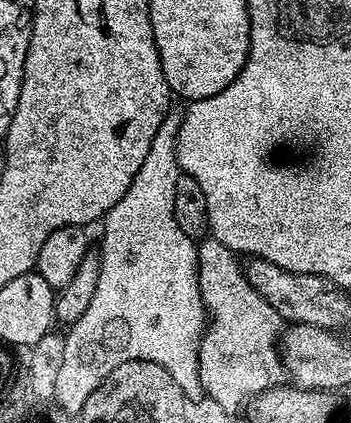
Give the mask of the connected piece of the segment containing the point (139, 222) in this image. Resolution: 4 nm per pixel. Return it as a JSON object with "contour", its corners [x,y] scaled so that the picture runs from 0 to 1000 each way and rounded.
{"contour":[[[481,260],[359,466],[291,520],[296,558],[279,577],[291,645],[279,645],[268,704],[182,792],[165,894],[185,962],[228,962],[239,936],[293,913],[302,891],[359,853],[439,853],[507,901],[524,934],[573,931],[570,811],[595,752],[570,690],[561,577],[507,541],[496,513],[496,437],[519,411],[501,345],[521,284],[510,260]]]}

